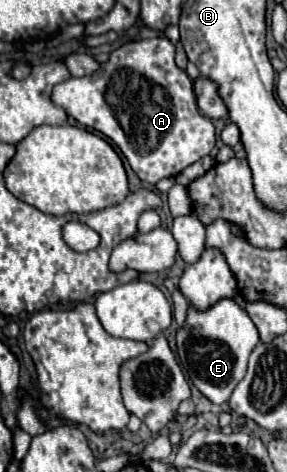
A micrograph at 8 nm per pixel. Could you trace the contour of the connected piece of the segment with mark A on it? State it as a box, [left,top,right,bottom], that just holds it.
[52,37,214,185]

